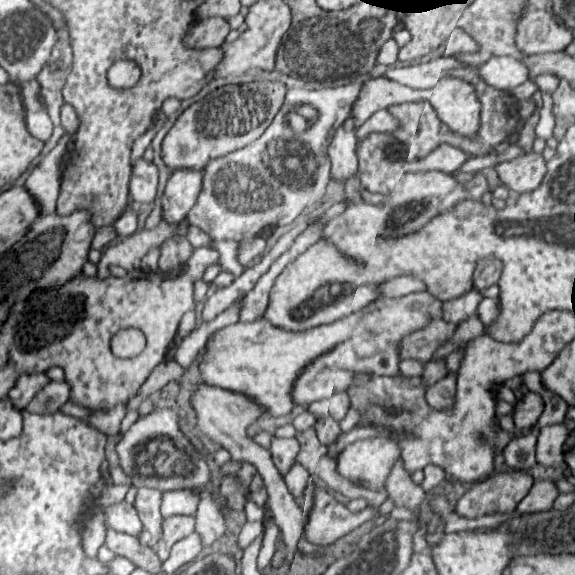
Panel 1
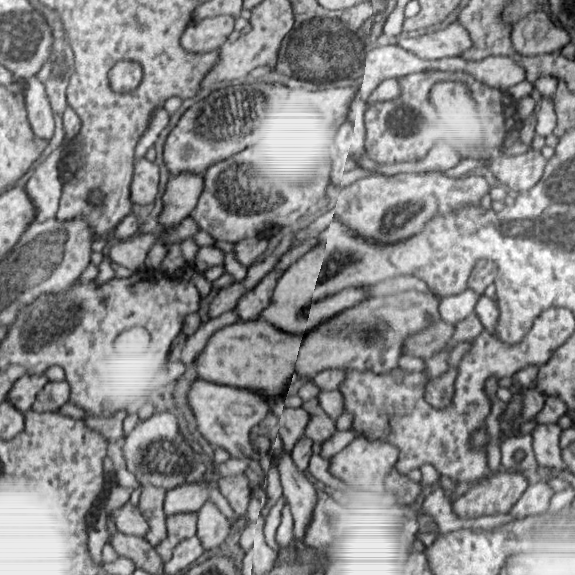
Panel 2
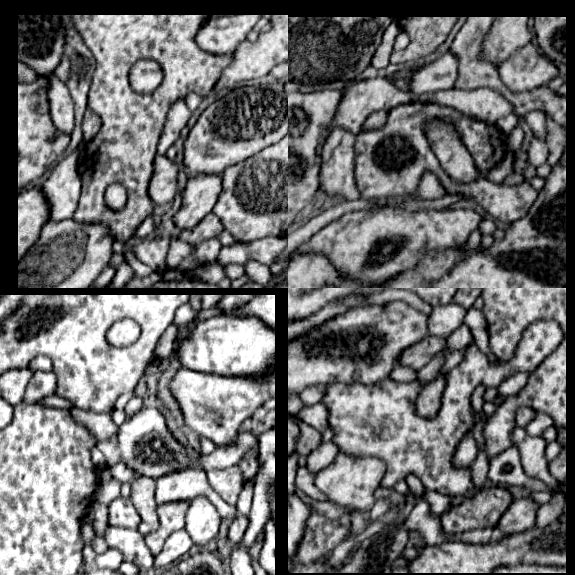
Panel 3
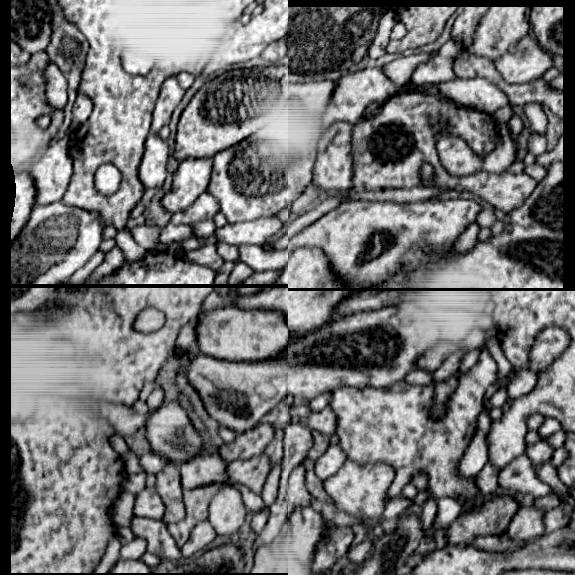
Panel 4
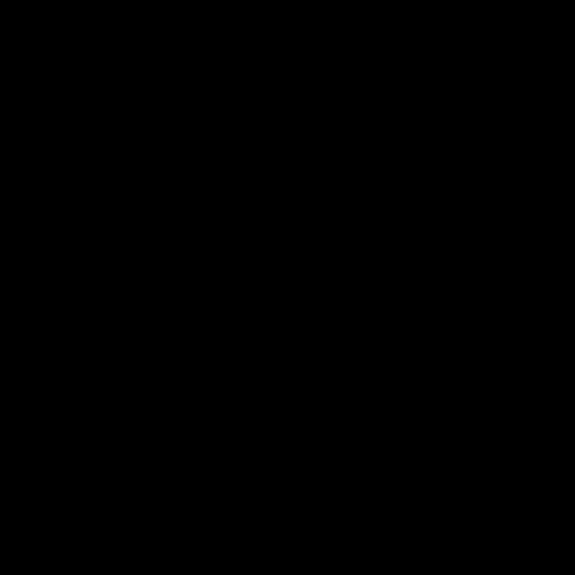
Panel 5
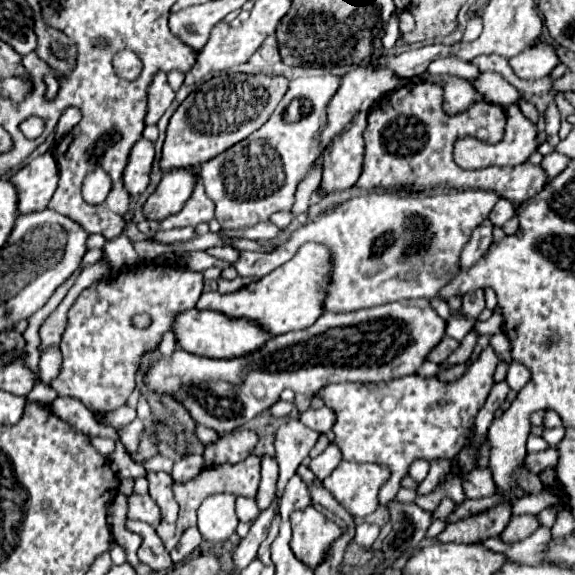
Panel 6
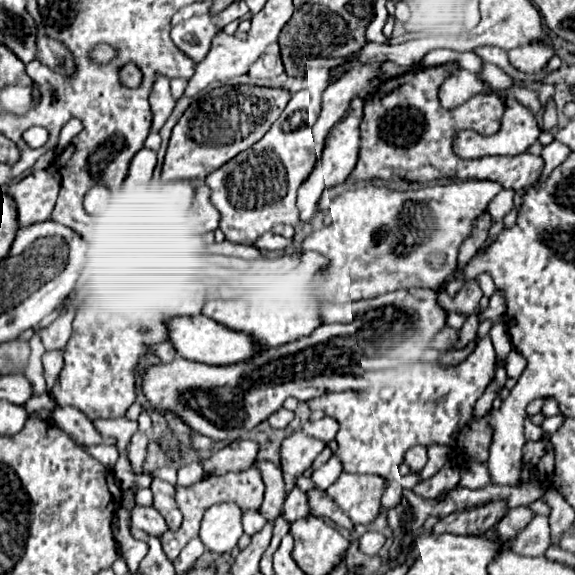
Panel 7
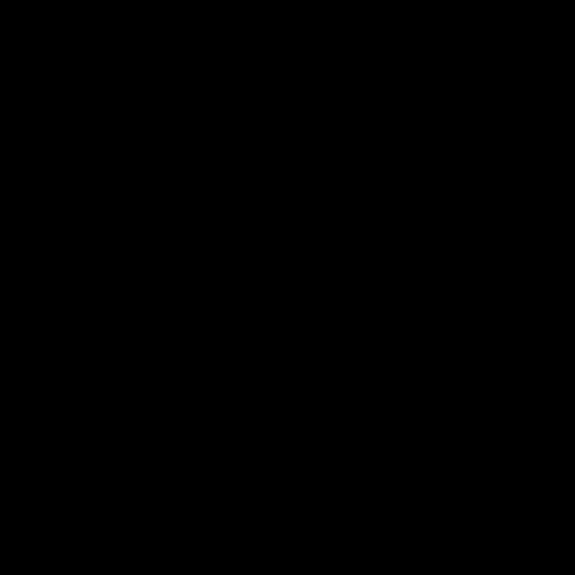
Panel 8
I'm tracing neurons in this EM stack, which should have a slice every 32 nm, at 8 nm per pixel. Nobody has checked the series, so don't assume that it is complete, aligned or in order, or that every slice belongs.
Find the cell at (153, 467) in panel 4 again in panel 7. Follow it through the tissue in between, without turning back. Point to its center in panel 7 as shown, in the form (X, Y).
(170, 474)

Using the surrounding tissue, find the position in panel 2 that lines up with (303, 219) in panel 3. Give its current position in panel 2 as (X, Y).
(310, 217)

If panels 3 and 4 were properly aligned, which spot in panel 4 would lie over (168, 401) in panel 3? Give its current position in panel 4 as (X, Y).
(192, 391)

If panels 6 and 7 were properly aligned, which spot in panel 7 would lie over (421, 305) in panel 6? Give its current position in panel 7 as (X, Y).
(418, 295)

